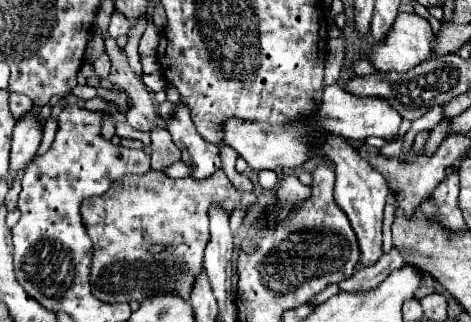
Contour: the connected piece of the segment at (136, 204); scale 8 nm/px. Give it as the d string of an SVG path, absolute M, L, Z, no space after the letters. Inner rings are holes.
M149 171L145 177L121 177L111 189L99 197L85 197L81 203L83 223L93 241L93 265L91 265L91 293L105 303L129 303L143 301L149 293L177 293L189 299L193 281L203 267L203 251L209 243L209 205L221 205L227 211L235 207L247 209L255 203L253 193L239 193L223 171L217 171L205 181L169 179L161 171ZM151 245L165 245L165 253L149 253Z

